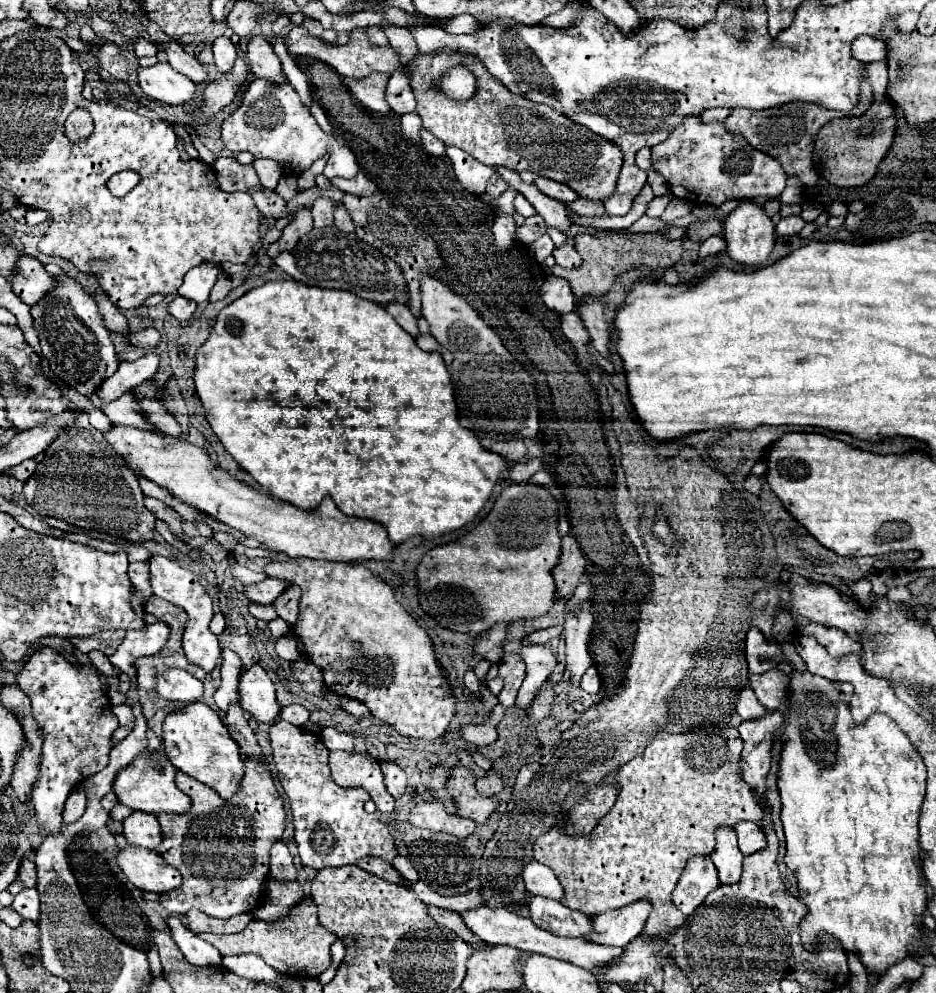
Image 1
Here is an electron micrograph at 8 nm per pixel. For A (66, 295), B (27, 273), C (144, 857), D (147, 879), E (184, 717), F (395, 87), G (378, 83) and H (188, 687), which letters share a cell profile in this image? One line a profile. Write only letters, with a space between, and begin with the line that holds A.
A
B
C D
E
F
G
H

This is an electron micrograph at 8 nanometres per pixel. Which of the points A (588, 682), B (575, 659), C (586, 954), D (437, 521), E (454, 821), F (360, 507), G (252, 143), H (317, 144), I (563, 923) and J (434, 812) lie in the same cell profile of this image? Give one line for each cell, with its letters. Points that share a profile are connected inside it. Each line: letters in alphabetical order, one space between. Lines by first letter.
A
B
C
D F
E J
G H
I

